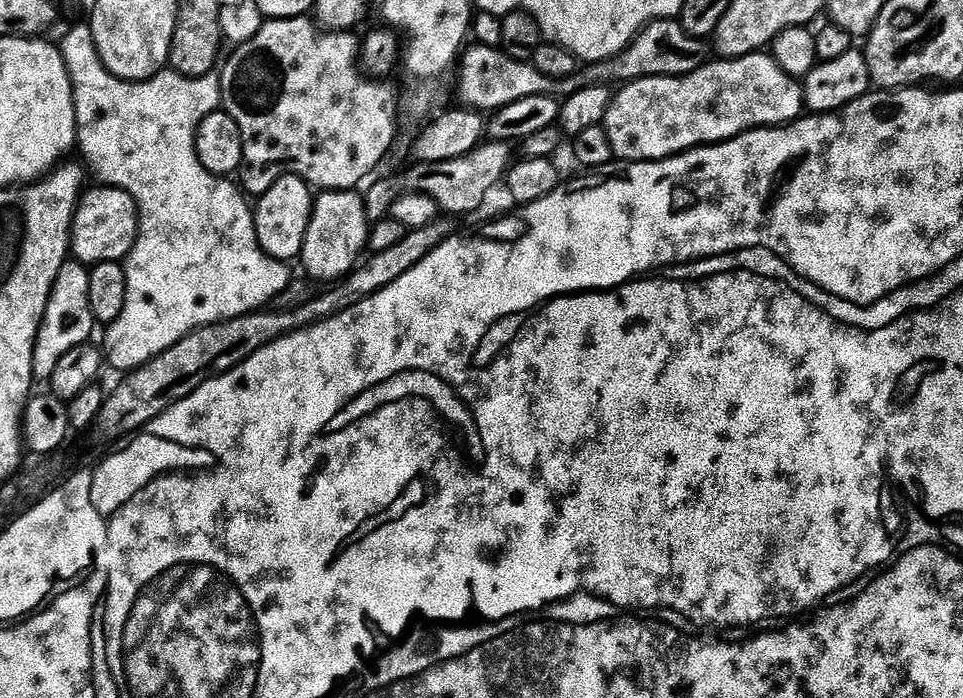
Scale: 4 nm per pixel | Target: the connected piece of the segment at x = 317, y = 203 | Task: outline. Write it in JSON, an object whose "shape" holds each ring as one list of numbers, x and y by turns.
{"shape":[[324,190,315,197,312,220,308,223,308,233,298,257,310,279,338,282,361,263,364,247,368,244,370,221,364,207,364,196,358,193,356,190]]}

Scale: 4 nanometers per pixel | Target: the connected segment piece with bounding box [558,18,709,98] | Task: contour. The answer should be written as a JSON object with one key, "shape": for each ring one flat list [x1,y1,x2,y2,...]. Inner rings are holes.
{"shape":[[679,19,653,20,624,51,611,60,601,60,598,64,585,67,585,72,584,69,577,71,576,75,559,81,559,95,567,98,589,86,595,86,599,80,604,84,617,83,616,85,623,86,633,80,641,80,644,76,685,76,709,59,704,44,703,39,686,34]]}

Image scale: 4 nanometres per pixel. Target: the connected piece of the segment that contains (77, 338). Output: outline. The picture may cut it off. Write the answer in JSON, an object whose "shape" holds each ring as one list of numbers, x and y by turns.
{"shape":[[79,262,65,263,60,272,56,275,56,281,52,284,52,292,48,295,48,305,44,307,44,319,40,321,39,330,36,333,34,350,32,352,32,378,35,383,49,383,52,372,68,352,75,351,78,347,85,345,86,341,94,330,94,324,88,320,90,316,90,304,88,308,88,294,90,298,90,272,85,265]]}

